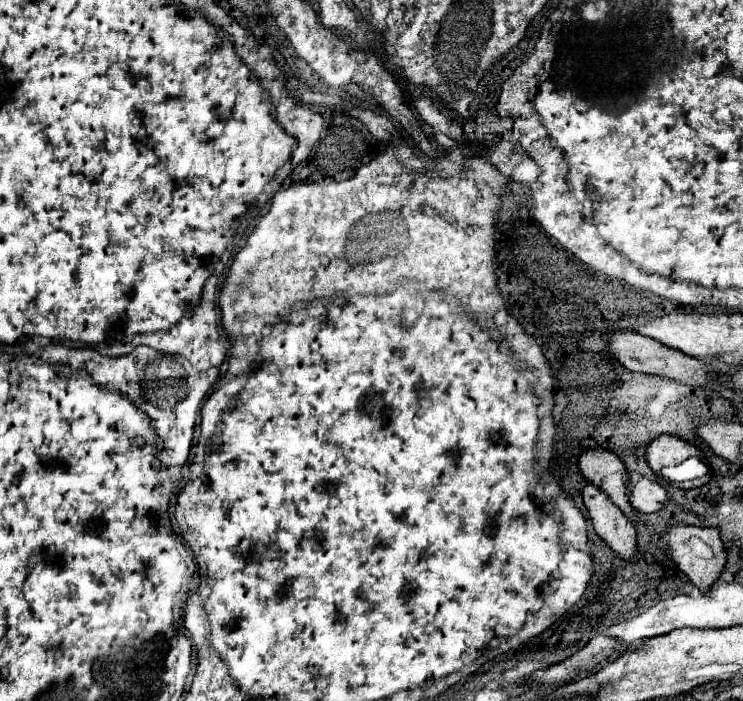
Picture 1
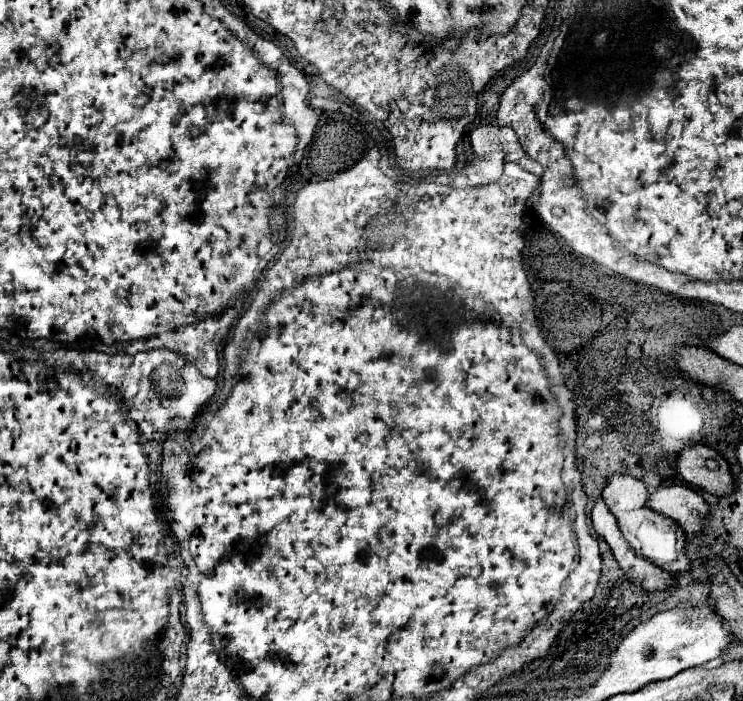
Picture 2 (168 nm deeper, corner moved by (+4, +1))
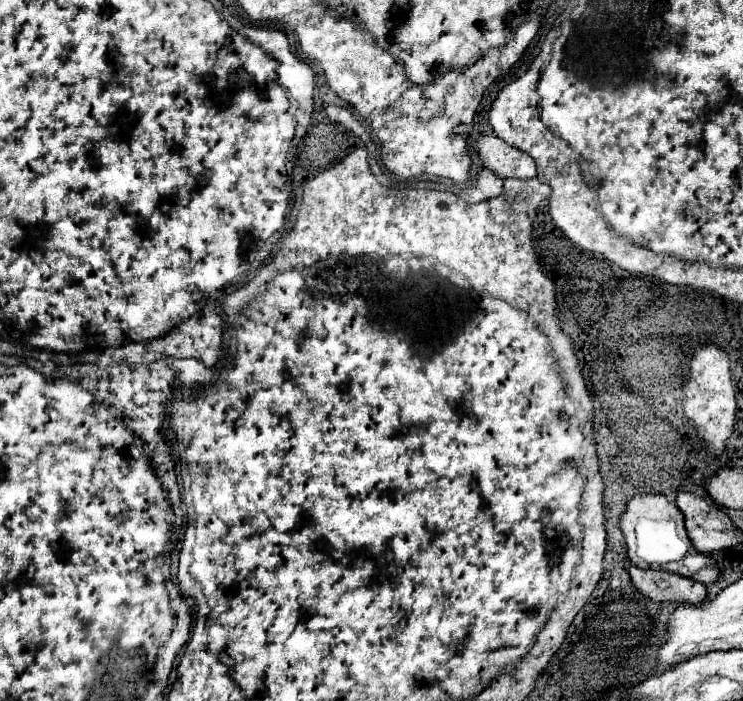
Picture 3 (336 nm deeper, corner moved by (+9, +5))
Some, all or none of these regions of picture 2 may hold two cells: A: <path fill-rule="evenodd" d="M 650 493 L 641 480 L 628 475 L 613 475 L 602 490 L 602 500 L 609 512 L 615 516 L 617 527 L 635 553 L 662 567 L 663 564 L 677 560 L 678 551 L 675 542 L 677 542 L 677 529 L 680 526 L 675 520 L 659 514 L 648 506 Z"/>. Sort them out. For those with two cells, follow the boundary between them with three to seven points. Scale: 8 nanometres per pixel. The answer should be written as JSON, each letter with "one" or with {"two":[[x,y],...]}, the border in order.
{"A":"one"}

